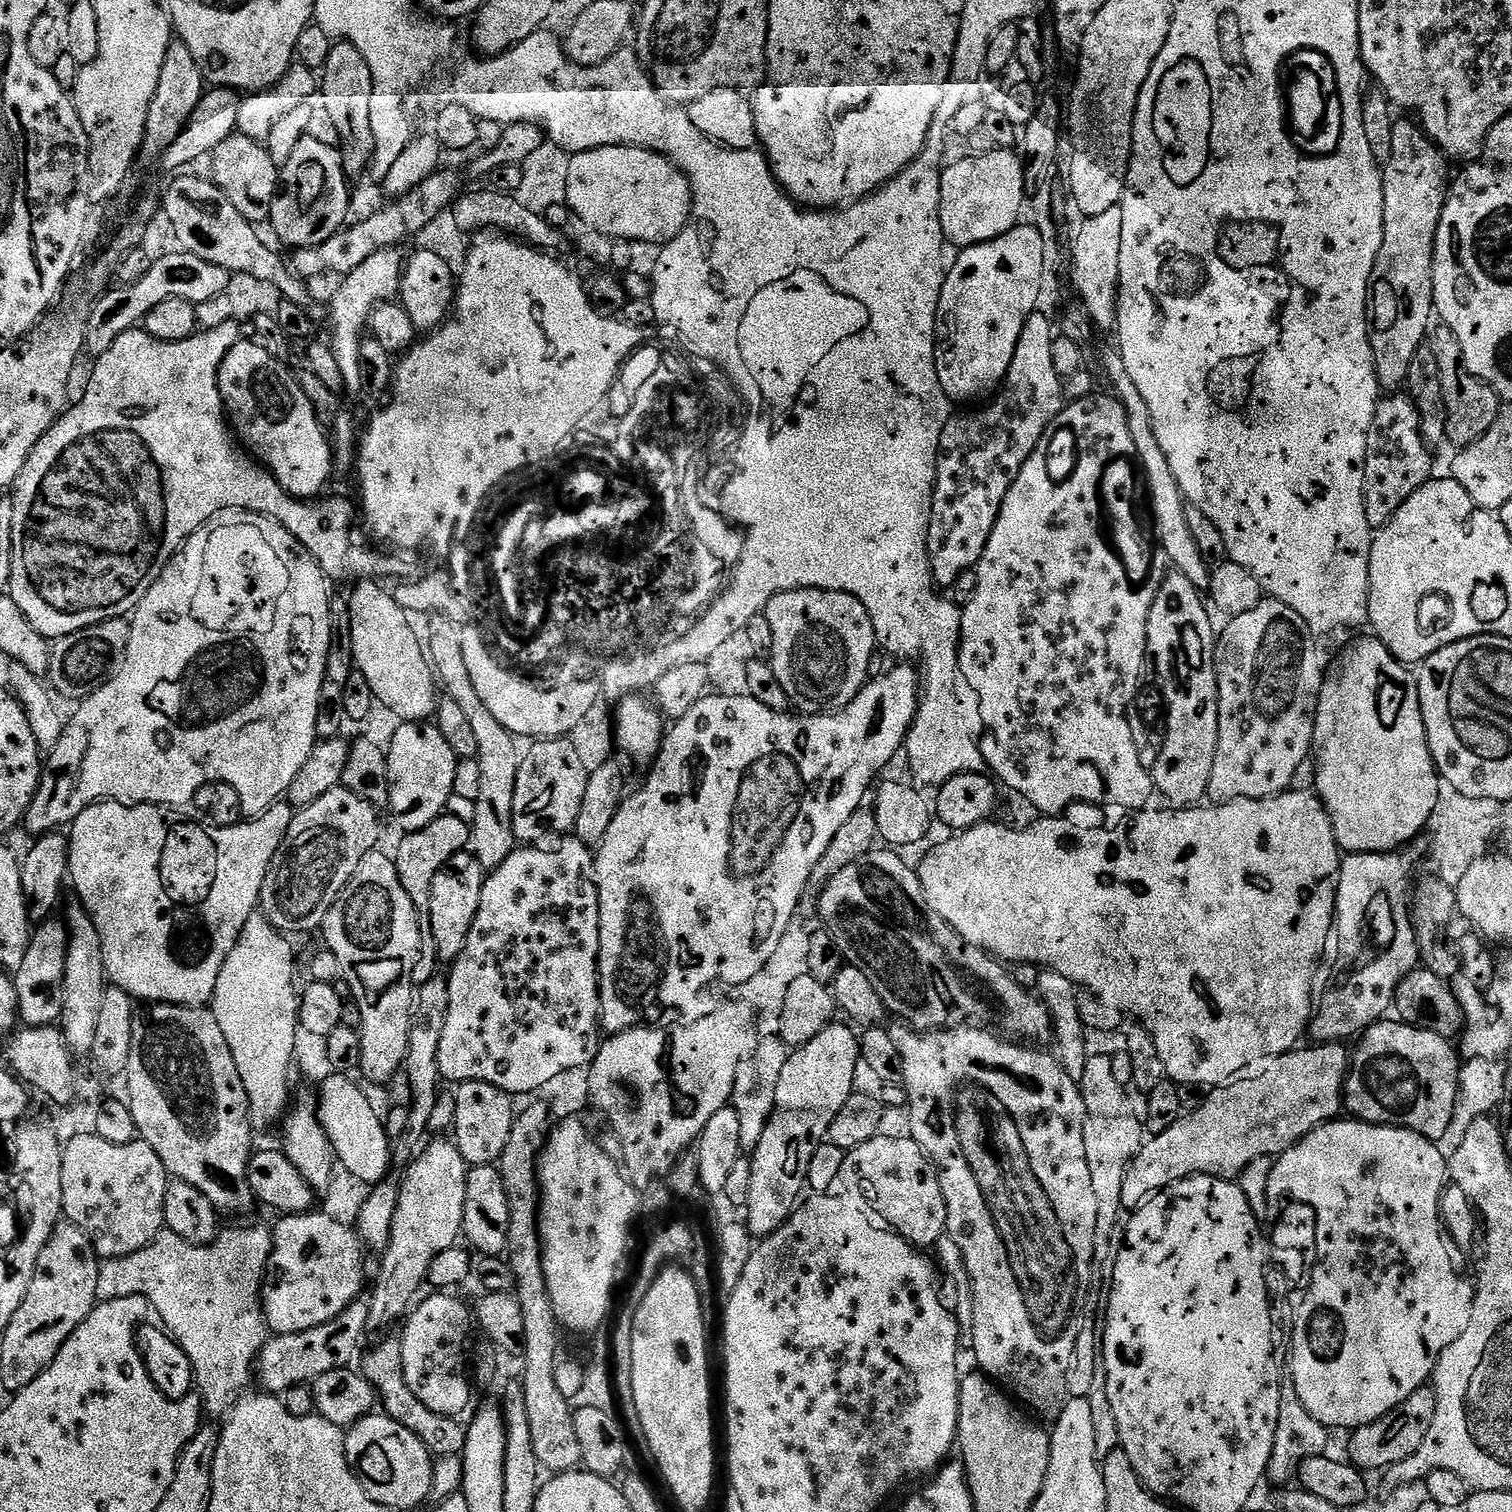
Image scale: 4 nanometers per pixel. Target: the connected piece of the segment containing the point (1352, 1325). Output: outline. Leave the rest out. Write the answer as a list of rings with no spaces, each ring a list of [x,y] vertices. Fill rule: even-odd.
[[[1353,1119],[1352,1124],[1341,1122],[1315,1132],[1296,1148],[1283,1153],[1275,1161],[1273,1178],[1292,1178],[1292,1200],[1300,1204],[1308,1204],[1312,1208],[1312,1216],[1321,1224],[1320,1233],[1324,1244],[1324,1264],[1312,1277],[1312,1285],[1308,1288],[1308,1296],[1304,1296],[1304,1304],[1300,1304],[1300,1320],[1296,1320],[1296,1340],[1292,1340],[1292,1373],[1290,1386],[1294,1390],[1294,1398],[1298,1398],[1298,1406],[1302,1406],[1302,1414],[1310,1418],[1320,1428],[1344,1427],[1355,1430],[1382,1418],[1390,1410],[1394,1410],[1414,1390],[1425,1387],[1431,1381],[1432,1372],[1436,1369],[1438,1358],[1457,1339],[1460,1328],[1464,1328],[1464,1320],[1468,1320],[1468,1288],[1452,1276],[1452,1267],[1448,1264],[1448,1256],[1444,1256],[1444,1248],[1440,1248],[1440,1236],[1436,1236],[1436,1196],[1440,1192],[1440,1180],[1444,1180],[1446,1162],[1441,1166],[1440,1160],[1446,1160],[1438,1154],[1450,1154],[1458,1141],[1462,1140],[1462,1132],[1453,1125],[1445,1126],[1440,1136],[1426,1138],[1409,1128],[1393,1128],[1386,1124],[1366,1124],[1363,1120]]]

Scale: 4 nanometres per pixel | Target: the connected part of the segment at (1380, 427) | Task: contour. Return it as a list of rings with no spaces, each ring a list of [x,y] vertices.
[[[1388,394],[1376,405],[1376,417],[1368,431],[1368,449],[1364,455],[1364,505],[1366,522],[1379,530],[1390,522],[1402,502],[1426,481],[1433,479],[1432,456],[1420,432],[1420,419],[1407,394]]]

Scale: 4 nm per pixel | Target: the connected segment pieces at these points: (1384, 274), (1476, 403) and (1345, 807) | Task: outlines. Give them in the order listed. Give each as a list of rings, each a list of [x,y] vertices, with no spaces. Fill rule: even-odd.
[[[1412,118],[1397,119],[1392,125],[1393,148],[1390,162],[1383,165],[1384,178],[1384,237],[1382,250],[1374,262],[1374,270],[1368,283],[1368,337],[1374,354],[1374,370],[1381,389],[1396,390],[1410,374],[1410,362],[1425,343],[1428,323],[1434,320],[1432,302],[1432,259],[1436,245],[1438,222],[1442,218],[1444,201],[1450,187],[1449,165],[1435,142],[1428,139],[1423,128]]]
[[[1437,327],[1436,344],[1431,345],[1432,353],[1438,360],[1438,374],[1442,380],[1442,398],[1446,410],[1446,430],[1444,435],[1447,443],[1456,444],[1457,449],[1473,444],[1478,438],[1494,426],[1502,407],[1502,401],[1489,384],[1484,384],[1474,374],[1464,368],[1462,346],[1458,346],[1458,338],[1448,328]]]
[[[1367,634],[1361,640],[1348,640],[1332,656],[1332,665],[1325,667],[1320,674],[1320,685],[1316,695],[1316,705],[1310,726],[1310,774],[1312,775],[1311,791],[1324,803],[1324,809],[1332,823],[1332,835],[1345,849],[1354,852],[1396,852],[1403,844],[1408,844],[1416,835],[1428,827],[1428,819],[1434,814],[1434,806],[1439,804],[1442,795],[1442,781],[1438,771],[1438,761],[1430,754],[1426,738],[1426,726],[1422,722],[1422,710],[1418,698],[1418,686],[1415,675],[1399,660],[1395,660],[1386,650],[1386,646],[1375,635]]]

